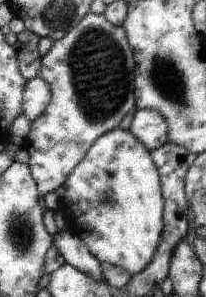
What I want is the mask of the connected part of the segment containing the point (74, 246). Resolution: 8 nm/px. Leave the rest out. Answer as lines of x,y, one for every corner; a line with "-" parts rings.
70,231
58,232
54,237
54,245
65,261
78,268
78,271
84,271
86,275
92,275
94,279
104,280
102,265
98,259

